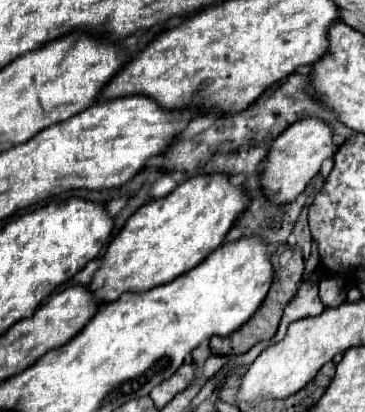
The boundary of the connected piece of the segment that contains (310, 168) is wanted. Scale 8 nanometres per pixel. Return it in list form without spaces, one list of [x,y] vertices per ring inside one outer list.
[[[301,119],[293,123],[289,129],[285,129],[271,145],[265,169],[261,173],[261,185],[265,189],[265,195],[271,197],[275,203],[293,201],[307,183],[321,171],[321,163],[325,159],[331,159],[337,153],[339,145],[333,137],[333,129],[329,123],[321,119]]]

